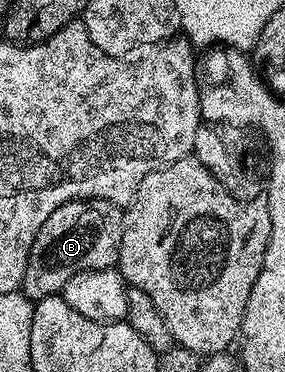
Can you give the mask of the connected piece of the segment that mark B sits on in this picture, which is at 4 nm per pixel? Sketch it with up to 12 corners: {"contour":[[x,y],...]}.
{"contour":[[107,200],[52,210],[20,289],[57,296],[72,274],[115,267],[123,215]]}

